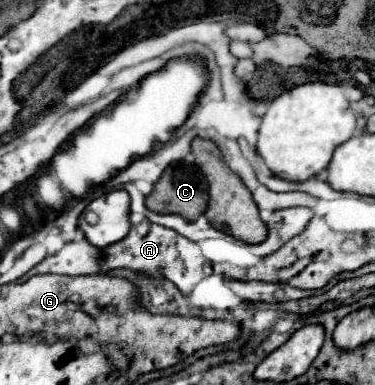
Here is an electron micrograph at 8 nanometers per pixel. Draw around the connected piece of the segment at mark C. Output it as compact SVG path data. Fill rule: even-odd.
M172 164L164 170L154 190L146 196L146 206L160 214L178 214L196 220L208 206L208 184L194 164Z

